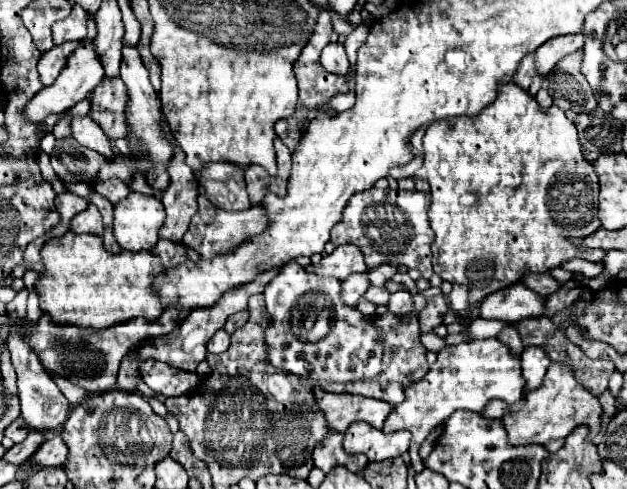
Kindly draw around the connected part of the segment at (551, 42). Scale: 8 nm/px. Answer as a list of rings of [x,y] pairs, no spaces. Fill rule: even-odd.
[[[560,35],[554,39],[548,39],[544,45],[536,49],[536,69],[542,71],[542,75],[550,73],[552,67],[566,55],[578,51],[584,47],[584,35]]]

